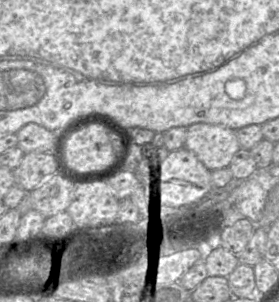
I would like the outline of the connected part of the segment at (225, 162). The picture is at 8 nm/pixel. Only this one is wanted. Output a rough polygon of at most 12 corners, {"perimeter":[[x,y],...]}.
{"perimeter":[[187,127],[185,147],[210,171],[228,167],[240,149],[236,130]]}

